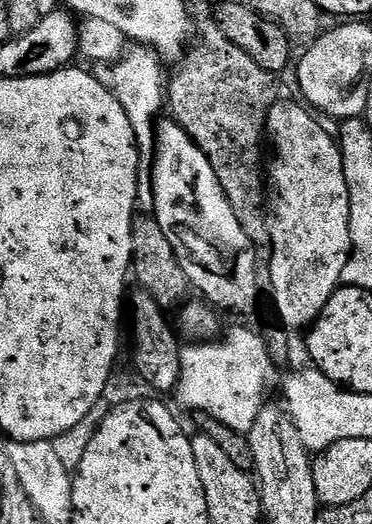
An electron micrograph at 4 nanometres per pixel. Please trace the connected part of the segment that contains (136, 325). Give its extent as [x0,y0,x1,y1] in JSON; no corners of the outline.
[129,286,184,393]

